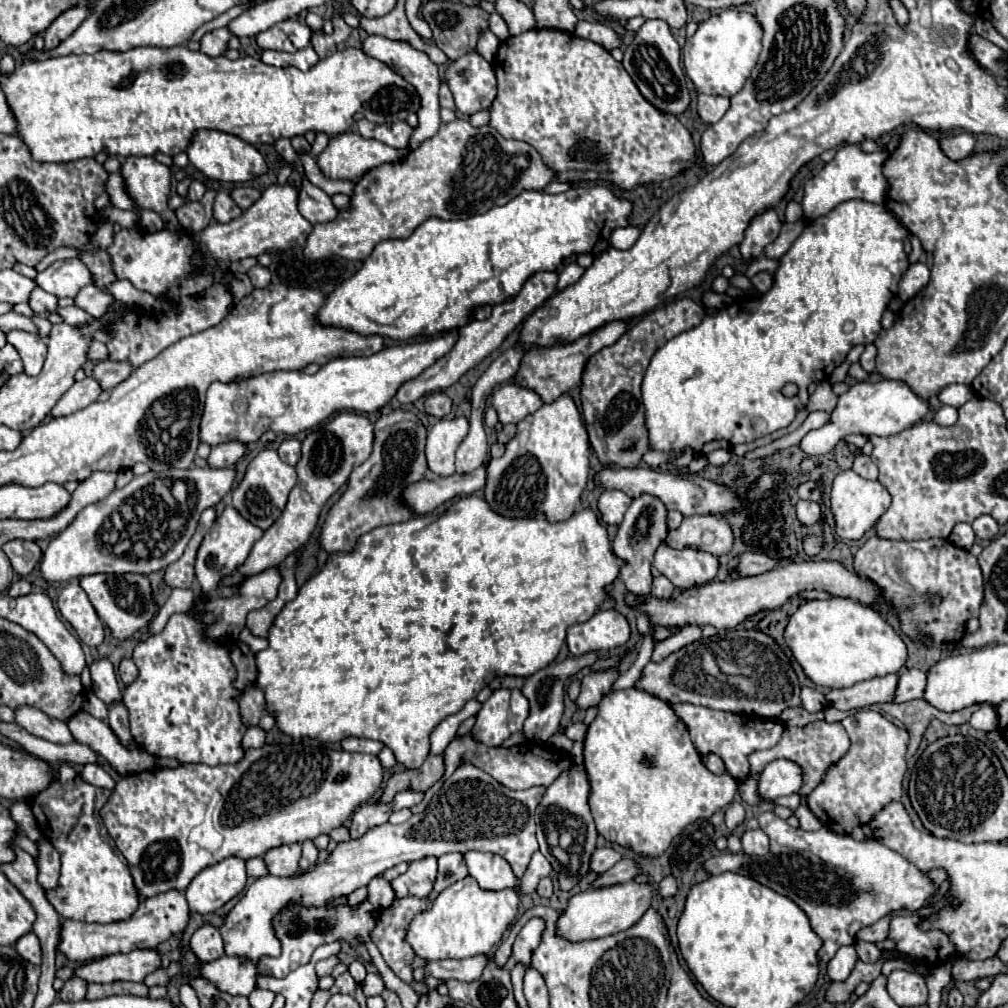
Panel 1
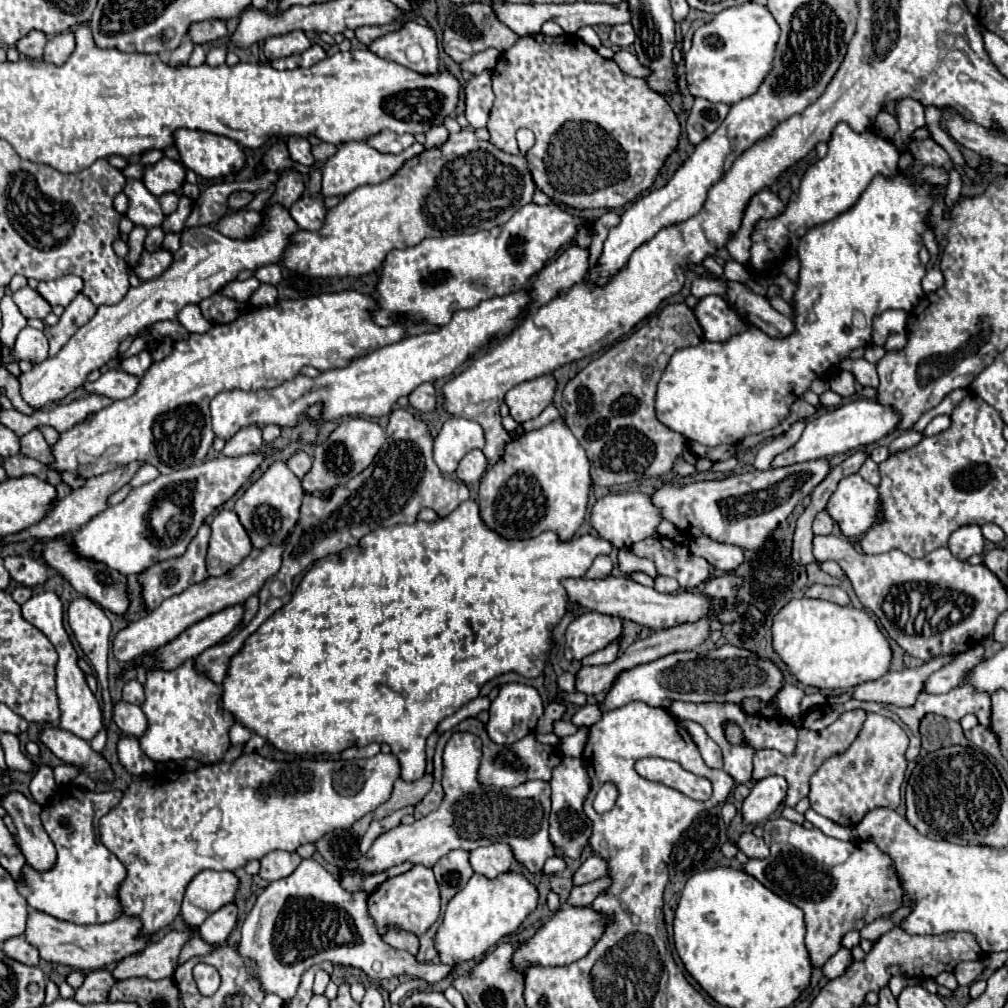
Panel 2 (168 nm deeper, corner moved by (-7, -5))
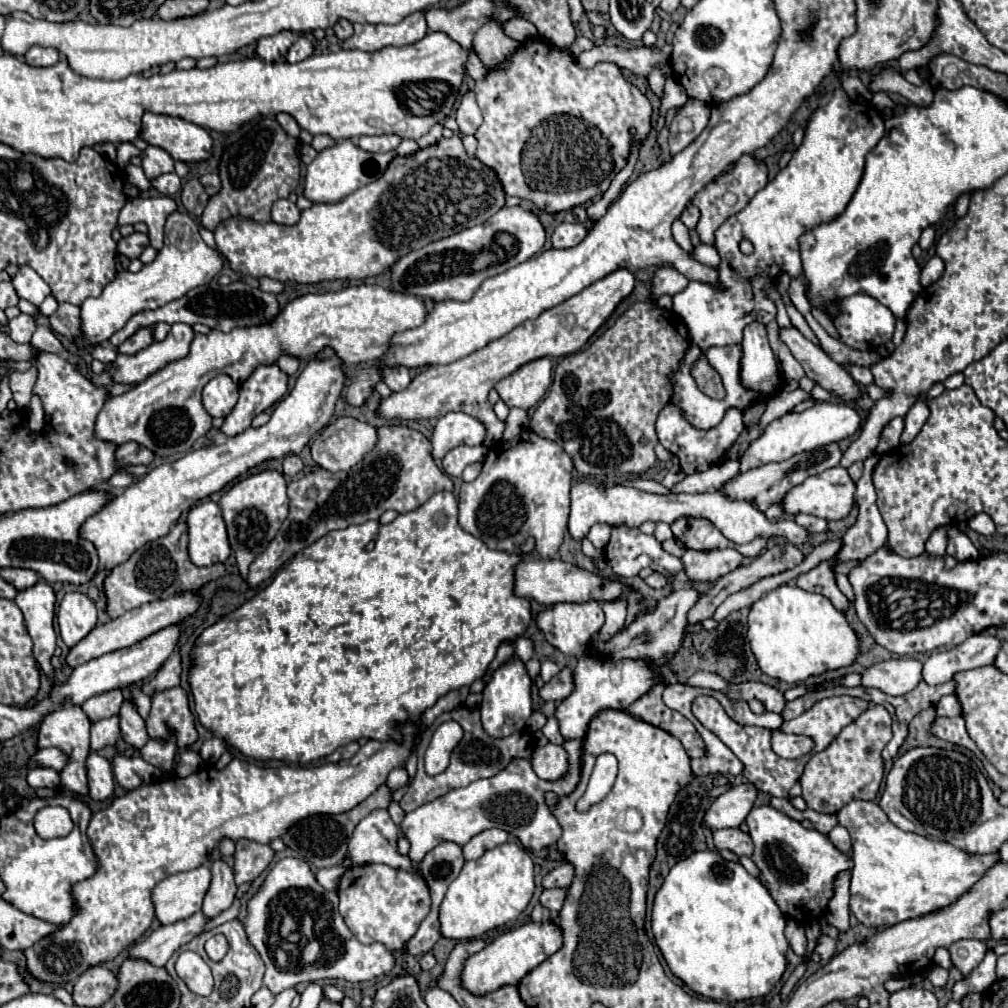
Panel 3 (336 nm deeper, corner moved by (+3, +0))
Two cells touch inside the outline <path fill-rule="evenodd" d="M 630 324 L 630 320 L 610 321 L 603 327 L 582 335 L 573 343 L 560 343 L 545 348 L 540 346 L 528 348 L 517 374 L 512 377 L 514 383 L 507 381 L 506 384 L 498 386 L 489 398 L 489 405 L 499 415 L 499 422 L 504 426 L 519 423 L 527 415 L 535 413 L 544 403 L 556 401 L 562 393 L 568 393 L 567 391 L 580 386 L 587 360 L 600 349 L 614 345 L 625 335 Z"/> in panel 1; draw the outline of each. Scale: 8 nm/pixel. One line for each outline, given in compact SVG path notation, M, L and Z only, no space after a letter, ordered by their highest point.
M630 320L610 321L603 327L582 335L573 343L560 343L545 348L531 346L526 350L517 374L512 377L514 384L535 391L544 403L556 401L562 393L568 393L567 391L580 386L587 360L600 349L614 345L617 340L625 335L630 324Z
M507 381L492 392L489 405L495 409L499 422L505 426L519 423L541 408L544 402L535 391Z

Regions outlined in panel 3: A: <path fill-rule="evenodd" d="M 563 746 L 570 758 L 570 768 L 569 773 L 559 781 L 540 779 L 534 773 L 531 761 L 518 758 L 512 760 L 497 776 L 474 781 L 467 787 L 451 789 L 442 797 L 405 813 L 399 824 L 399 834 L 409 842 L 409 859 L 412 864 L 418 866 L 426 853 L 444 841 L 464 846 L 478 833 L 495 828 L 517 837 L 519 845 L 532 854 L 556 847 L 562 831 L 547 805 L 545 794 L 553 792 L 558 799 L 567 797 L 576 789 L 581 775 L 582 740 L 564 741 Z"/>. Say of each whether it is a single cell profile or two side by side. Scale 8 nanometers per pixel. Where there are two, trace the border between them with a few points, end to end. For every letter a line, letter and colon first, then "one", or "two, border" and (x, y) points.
A: one

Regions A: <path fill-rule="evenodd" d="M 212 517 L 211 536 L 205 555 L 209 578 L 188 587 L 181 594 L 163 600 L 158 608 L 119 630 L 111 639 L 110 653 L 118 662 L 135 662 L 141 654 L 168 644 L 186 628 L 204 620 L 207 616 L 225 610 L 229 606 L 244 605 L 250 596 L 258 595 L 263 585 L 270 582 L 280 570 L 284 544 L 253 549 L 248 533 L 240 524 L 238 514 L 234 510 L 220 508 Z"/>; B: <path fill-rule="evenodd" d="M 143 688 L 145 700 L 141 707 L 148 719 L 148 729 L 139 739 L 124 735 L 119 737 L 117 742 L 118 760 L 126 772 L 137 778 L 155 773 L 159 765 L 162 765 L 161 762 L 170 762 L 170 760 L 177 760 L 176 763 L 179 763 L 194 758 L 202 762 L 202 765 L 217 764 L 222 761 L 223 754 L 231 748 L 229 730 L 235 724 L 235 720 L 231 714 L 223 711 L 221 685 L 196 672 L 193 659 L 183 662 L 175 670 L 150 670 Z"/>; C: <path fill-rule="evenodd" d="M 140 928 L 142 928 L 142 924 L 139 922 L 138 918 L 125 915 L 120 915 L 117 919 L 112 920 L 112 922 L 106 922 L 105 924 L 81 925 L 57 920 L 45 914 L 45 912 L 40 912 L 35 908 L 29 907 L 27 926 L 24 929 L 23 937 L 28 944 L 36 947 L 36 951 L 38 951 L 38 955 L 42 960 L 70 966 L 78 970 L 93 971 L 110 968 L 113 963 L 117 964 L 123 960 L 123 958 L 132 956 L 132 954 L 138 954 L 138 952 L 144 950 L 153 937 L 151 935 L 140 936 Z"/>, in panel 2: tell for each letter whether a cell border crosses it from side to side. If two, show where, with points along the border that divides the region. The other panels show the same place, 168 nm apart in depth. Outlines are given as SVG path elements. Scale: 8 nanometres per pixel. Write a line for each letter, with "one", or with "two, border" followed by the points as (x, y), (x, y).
A: two, border (252, 548), (237, 565), (226, 573), (209, 577)
B: two, border (139, 739), (139, 748), (159, 764)
C: one

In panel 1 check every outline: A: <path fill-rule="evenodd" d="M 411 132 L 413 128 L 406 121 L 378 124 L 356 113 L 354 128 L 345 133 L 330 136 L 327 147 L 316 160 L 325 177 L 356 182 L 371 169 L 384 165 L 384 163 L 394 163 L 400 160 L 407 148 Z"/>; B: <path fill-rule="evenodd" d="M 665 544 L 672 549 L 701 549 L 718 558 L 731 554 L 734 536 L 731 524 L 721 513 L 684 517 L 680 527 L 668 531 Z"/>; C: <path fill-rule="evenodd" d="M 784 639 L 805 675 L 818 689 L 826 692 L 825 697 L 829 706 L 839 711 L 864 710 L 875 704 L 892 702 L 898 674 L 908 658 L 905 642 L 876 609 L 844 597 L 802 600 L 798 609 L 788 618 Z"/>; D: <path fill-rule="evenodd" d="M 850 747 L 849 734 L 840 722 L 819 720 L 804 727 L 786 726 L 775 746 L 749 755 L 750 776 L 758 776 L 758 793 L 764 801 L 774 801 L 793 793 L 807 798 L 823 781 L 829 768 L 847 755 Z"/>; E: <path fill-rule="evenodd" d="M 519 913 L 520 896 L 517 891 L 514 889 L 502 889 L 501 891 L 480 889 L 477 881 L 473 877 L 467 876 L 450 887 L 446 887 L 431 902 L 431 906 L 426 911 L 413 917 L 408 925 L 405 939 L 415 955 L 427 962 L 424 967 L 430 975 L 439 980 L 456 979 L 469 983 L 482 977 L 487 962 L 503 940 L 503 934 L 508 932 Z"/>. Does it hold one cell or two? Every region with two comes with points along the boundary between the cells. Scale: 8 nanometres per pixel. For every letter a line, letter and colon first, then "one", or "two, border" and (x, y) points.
A: two, border (353, 129), (367, 138), (376, 138), (404, 150)
B: one
C: two, border (897, 674), (874, 676), (850, 686), (834, 687), (825, 691)
D: two, border (759, 776), (772, 760), (790, 759), (801, 769), (802, 781), (798, 792)
E: two, border (490, 955), (479, 953), (464, 958), (443, 958), (427, 962)

